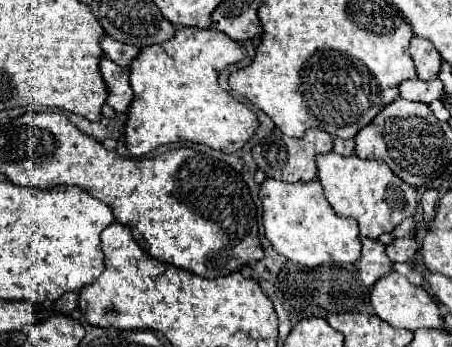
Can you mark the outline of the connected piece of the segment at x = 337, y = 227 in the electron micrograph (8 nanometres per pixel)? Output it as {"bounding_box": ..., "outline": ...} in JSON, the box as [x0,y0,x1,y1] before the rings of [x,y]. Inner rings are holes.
{"bounding_box":[260,178,360,266],"outline":[[[266,178],[260,184],[260,202],[264,208],[264,230],[274,250],[284,258],[302,266],[320,266],[324,262],[356,262],[360,258],[358,222],[342,218],[324,198],[322,184],[314,178],[310,182],[282,182]]]}

